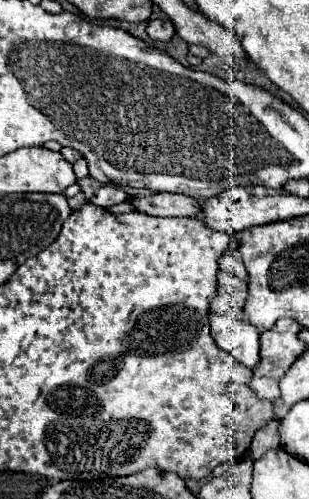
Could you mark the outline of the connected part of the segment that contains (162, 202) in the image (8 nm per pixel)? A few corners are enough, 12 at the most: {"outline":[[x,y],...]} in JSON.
{"outline":[[150,194],[130,202],[148,216],[200,216],[184,194]]}

